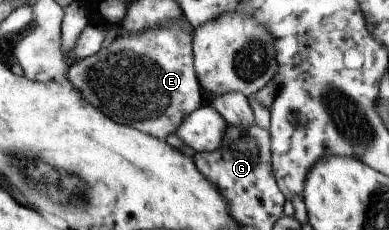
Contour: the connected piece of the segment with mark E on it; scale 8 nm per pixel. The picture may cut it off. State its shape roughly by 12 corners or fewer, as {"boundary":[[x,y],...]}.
{"boundary":[[185,18],[116,36],[68,78],[165,139],[207,102]]}

